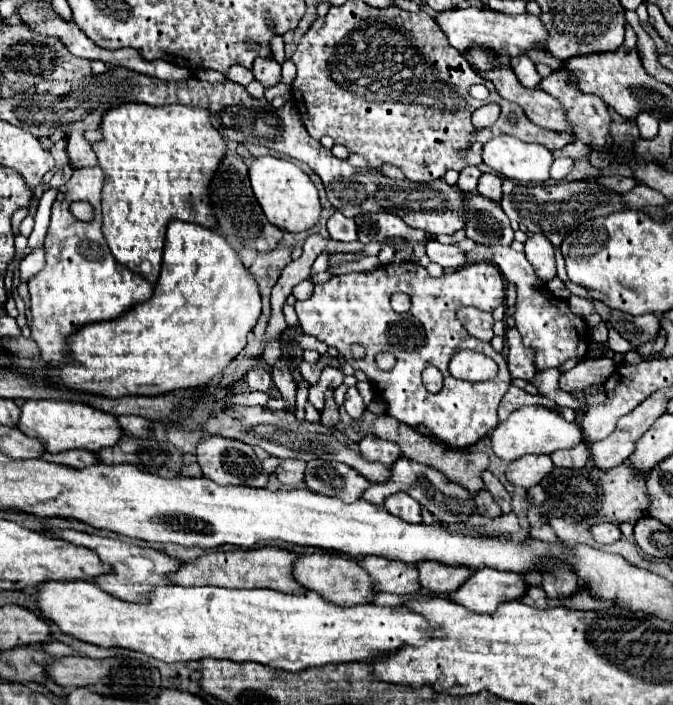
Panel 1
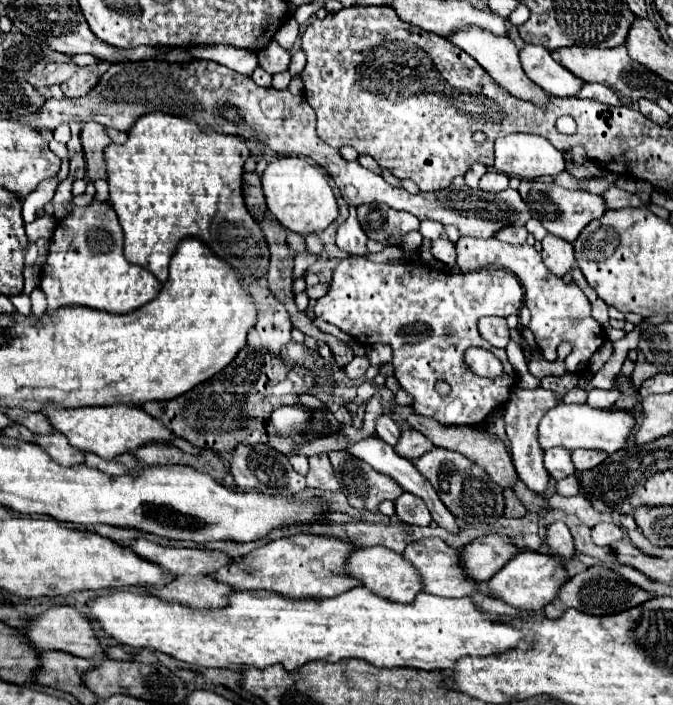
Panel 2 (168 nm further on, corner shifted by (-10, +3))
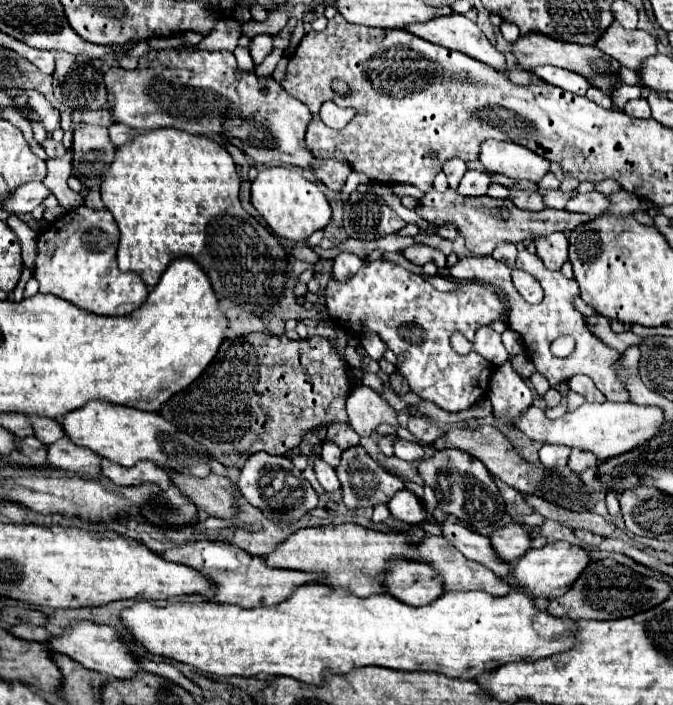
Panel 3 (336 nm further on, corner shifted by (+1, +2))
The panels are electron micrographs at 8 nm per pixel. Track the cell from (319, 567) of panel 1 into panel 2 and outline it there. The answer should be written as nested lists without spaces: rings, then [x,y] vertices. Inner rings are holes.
[[[371,547],[371,549],[355,549],[349,553],[347,563],[343,567],[343,575],[349,575],[357,581],[361,581],[363,587],[373,591],[375,595],[399,603],[411,603],[415,595],[421,591],[419,587],[419,575],[415,575],[415,567],[407,563],[399,553],[385,549],[385,547]]]

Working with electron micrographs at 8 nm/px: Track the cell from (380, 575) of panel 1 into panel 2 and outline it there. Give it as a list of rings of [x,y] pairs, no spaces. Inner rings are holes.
[[[421,539],[421,541],[409,543],[409,547],[403,551],[403,559],[413,563],[413,567],[419,571],[425,593],[441,595],[441,597],[465,597],[465,595],[471,595],[473,591],[481,591],[485,595],[491,595],[487,591],[487,583],[467,583],[467,579],[459,575],[459,567],[455,567],[455,551],[459,549],[445,545],[441,539]]]

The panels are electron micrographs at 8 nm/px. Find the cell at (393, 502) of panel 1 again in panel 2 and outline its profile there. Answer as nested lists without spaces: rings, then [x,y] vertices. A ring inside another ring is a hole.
[[[403,493],[395,501],[395,513],[403,523],[411,523],[411,525],[429,525],[433,521],[431,513],[427,511],[427,505],[411,493]]]

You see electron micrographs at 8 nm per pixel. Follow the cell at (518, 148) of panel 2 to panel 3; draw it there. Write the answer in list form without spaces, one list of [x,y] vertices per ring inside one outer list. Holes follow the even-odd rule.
[[[484,140],[478,160],[488,172],[498,172],[516,180],[540,182],[550,168],[550,162],[532,150],[500,140]]]

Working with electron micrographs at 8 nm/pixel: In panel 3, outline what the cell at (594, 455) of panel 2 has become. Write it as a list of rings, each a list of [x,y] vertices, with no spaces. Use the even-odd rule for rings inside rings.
[[[572,450],[572,456],[568,460],[568,466],[574,470],[574,472],[584,472],[586,468],[594,468],[598,464],[598,458],[592,454],[592,452],[586,452],[586,450]]]

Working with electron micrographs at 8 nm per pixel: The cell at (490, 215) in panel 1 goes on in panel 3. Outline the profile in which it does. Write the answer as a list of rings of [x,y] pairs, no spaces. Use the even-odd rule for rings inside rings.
[[[502,244],[494,250],[492,254],[496,260],[508,264],[508,266],[514,266],[514,260],[516,260],[516,246],[514,244]]]

